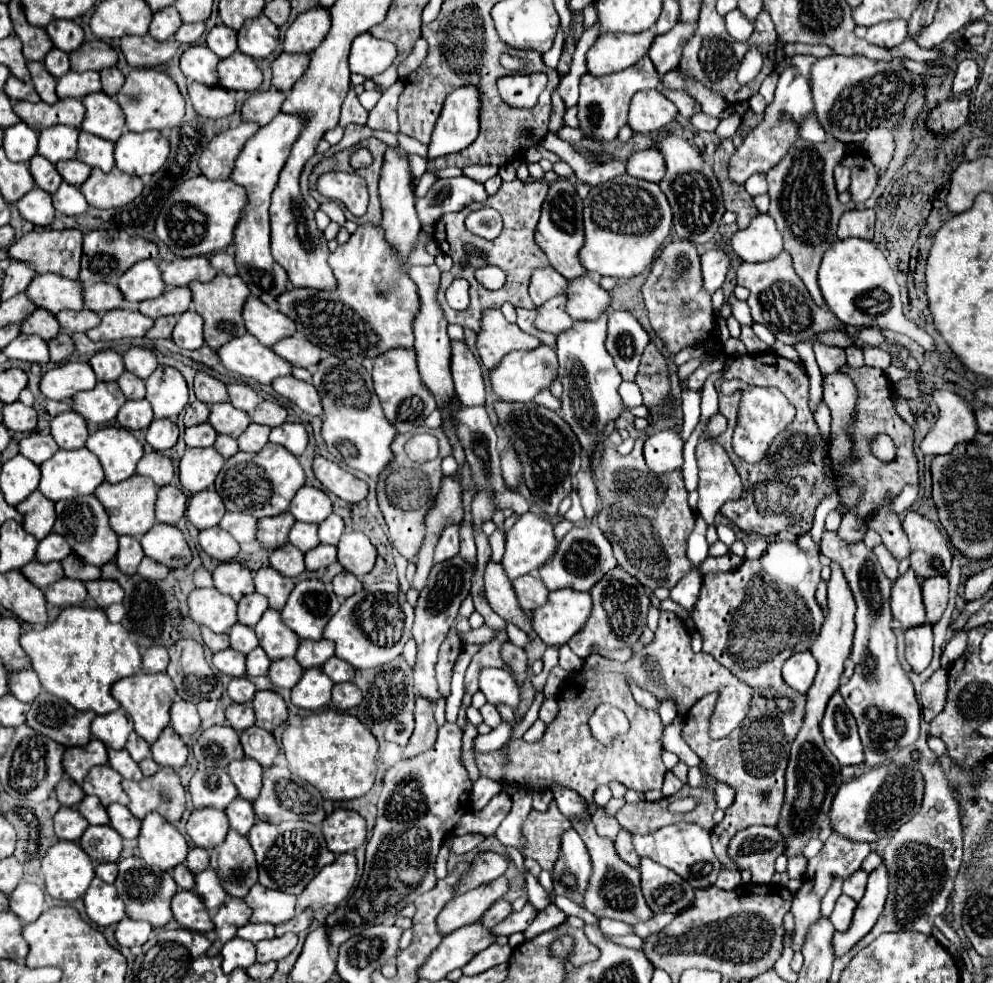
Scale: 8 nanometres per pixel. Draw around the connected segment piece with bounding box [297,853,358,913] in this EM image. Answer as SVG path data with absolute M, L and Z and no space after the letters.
M353 853L343 855L351 857L337 857L305 887L297 899L297 913L308 907L313 911L329 905L337 907L348 898L357 877L357 859Z

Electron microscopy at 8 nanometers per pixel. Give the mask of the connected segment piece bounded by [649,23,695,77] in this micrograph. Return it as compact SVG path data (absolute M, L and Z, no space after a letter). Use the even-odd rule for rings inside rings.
M677 23L671 31L655 37L655 41L649 49L649 57L661 77L679 65L683 41L687 41L687 37L691 37L693 31L695 31L695 25Z

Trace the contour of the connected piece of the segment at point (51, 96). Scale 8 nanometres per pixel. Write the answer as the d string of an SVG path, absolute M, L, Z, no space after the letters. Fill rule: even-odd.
M29 61L27 63L35 91L39 93L41 101L45 103L55 103L57 95L55 95L55 77L51 77L51 73L47 73L45 65L41 61Z

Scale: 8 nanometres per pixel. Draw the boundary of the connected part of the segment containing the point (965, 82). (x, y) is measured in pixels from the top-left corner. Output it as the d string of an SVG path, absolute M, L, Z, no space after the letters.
M965 59L959 63L957 67L957 73L955 73L955 79L953 79L953 93L955 95L963 95L967 91L973 89L973 85L977 83L977 63L971 61L971 59Z

